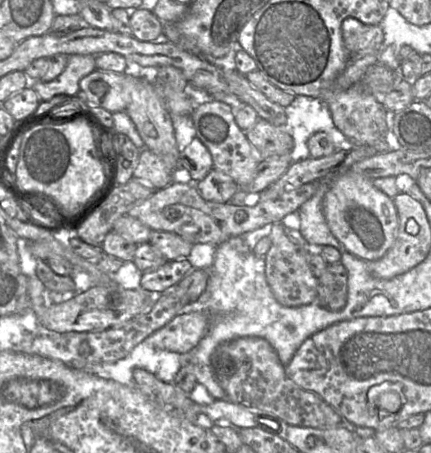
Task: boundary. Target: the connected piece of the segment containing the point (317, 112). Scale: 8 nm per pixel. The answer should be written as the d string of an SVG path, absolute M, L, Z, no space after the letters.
M296 95L291 104L284 108L287 116L286 130L294 142L290 153L293 162L311 157L307 141L317 132L326 132L331 137L336 151L351 148L354 144L336 128L325 101Z

